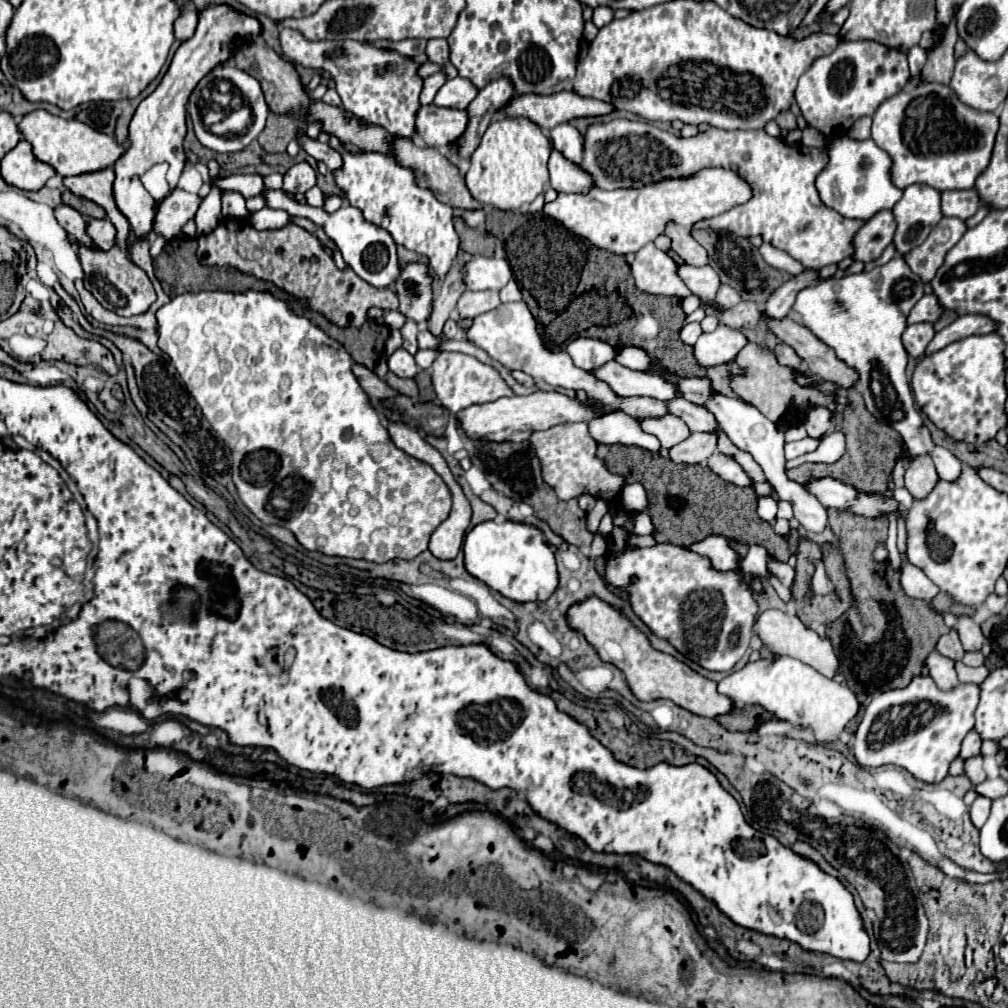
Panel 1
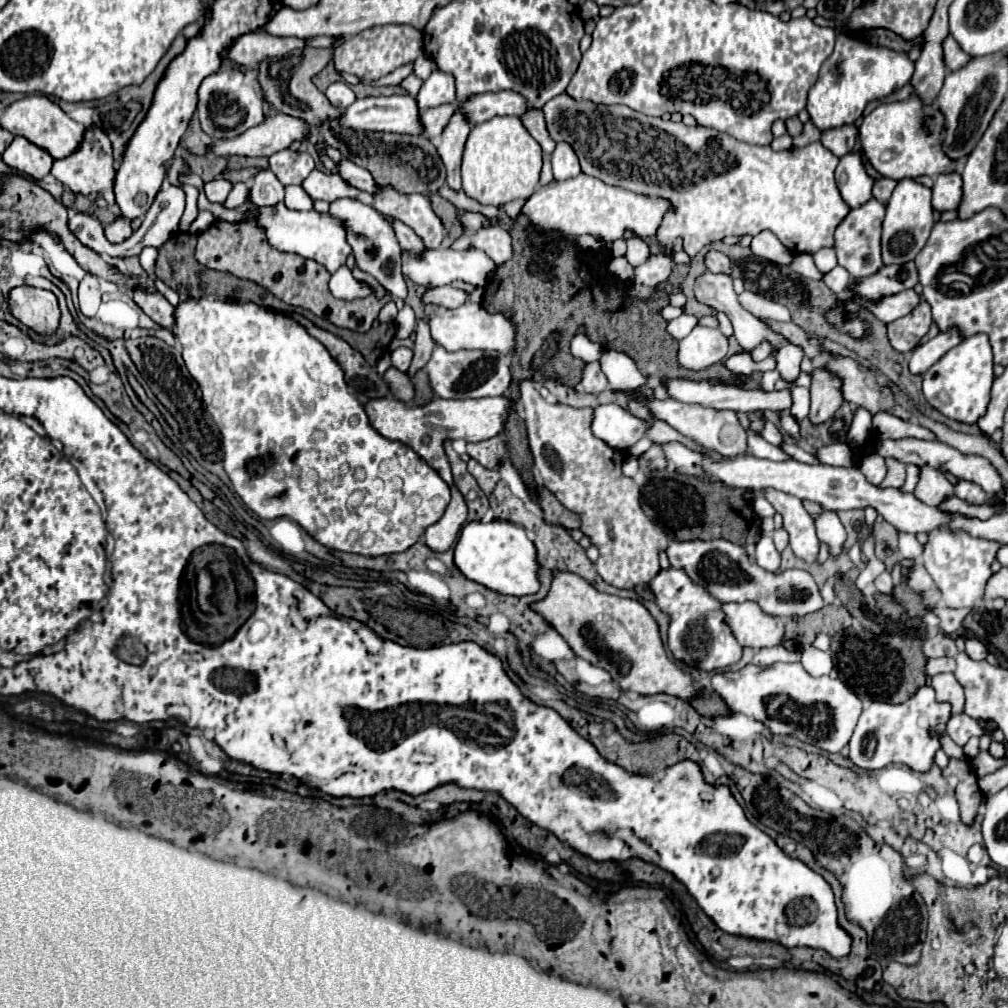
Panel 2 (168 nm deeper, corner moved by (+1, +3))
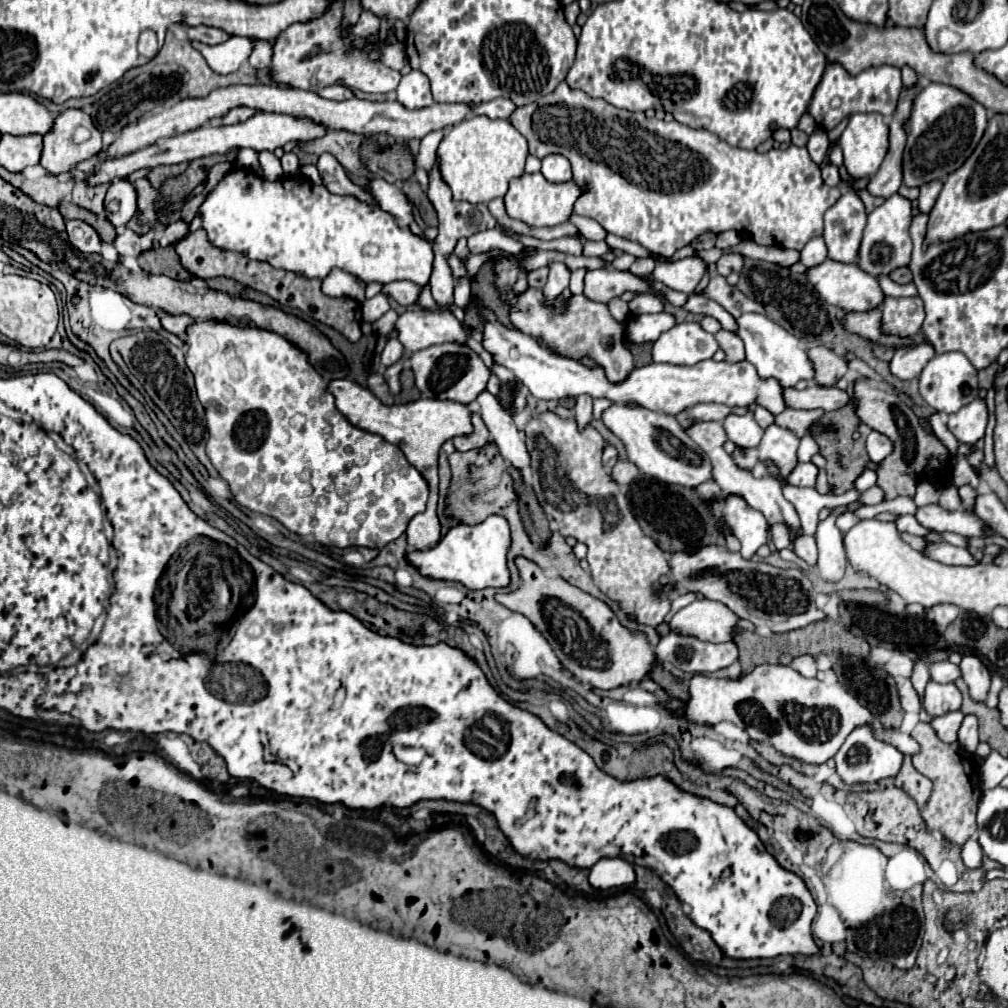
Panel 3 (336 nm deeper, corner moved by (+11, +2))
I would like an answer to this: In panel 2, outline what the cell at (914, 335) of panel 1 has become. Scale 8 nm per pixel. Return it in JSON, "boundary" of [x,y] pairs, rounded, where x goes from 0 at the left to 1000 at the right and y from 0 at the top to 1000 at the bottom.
{"boundary":[[[916,298],[904,312],[900,312],[880,323],[882,339],[888,347],[900,351],[922,329],[922,323],[924,323],[924,306]]]}

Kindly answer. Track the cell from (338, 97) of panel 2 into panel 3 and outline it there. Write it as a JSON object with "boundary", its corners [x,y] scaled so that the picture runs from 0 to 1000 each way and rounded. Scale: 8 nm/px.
{"boundary":[[[328,84],[328,86],[320,86],[316,90],[316,94],[322,98],[330,98],[330,100],[342,100],[342,98],[350,96],[350,90],[342,84]]]}

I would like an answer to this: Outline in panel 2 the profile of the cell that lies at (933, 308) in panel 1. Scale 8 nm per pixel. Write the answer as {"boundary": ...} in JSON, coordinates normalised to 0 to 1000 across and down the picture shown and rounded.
{"boundary":[[[896,288],[888,294],[876,296],[872,300],[858,300],[860,308],[864,308],[874,319],[882,321],[898,312],[906,310],[906,304],[910,304],[910,300],[914,300],[914,294],[908,288]]]}

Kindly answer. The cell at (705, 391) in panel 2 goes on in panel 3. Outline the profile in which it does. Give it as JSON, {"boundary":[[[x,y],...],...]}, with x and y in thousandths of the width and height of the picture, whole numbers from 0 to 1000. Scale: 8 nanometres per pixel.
{"boundary":[[[805,380],[801,386],[779,386],[777,390],[781,404],[787,406],[816,406],[816,408],[830,408],[836,406],[844,394],[840,388],[830,384],[813,384],[811,380]]]}

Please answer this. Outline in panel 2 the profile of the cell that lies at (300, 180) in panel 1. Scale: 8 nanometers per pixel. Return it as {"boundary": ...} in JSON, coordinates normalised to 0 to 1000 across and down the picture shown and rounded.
{"boundary":[[[279,149],[267,157],[267,169],[277,177],[281,185],[297,185],[313,167],[311,157],[305,151]]]}

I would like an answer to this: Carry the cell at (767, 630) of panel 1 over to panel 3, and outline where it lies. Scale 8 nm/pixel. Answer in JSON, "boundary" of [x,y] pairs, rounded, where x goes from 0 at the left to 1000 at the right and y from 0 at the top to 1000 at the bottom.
{"boundary":[[[691,594],[686,600],[674,604],[668,614],[664,616],[664,624],[672,630],[684,630],[684,632],[691,632],[695,636],[703,636],[703,638],[719,638],[727,634],[727,624],[731,622],[731,610],[717,598],[711,596],[703,596],[703,594]]]}

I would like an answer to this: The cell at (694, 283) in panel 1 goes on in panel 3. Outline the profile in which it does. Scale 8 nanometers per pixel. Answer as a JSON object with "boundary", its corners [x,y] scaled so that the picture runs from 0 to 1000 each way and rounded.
{"boundary":[[[753,311],[735,313],[735,314],[731,314],[731,320],[733,320],[731,332],[739,340],[741,358],[751,364],[751,370],[755,374],[759,374],[759,376],[769,374],[775,378],[777,384],[789,384],[791,378],[795,378],[795,376],[805,378],[809,374],[807,360],[805,360],[801,348],[795,346],[795,340],[793,340],[793,336],[789,336],[789,332],[777,328],[777,324],[773,324],[771,320],[767,320],[765,316],[761,316],[759,313],[753,313]]]}

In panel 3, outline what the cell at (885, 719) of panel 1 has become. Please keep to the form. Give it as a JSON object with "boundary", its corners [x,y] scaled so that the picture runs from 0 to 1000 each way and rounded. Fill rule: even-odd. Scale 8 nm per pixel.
{"boundary":[[[850,721],[834,739],[834,743],[828,749],[830,767],[840,779],[848,777],[870,777],[878,771],[888,771],[896,757],[896,747],[892,747],[886,739],[880,739],[876,735],[870,735],[860,721]],[[862,747],[862,751],[860,751]]]}

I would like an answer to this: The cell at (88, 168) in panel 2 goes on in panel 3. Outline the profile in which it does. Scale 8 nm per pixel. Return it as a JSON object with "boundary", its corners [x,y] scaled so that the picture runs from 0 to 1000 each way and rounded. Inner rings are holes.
{"boundary":[[[64,108],[55,116],[51,130],[43,136],[41,164],[49,172],[59,174],[64,172],[70,164],[90,158],[100,148],[100,132],[94,128],[90,116],[80,108]],[[76,126],[84,126],[88,130],[86,140],[72,140]]]}

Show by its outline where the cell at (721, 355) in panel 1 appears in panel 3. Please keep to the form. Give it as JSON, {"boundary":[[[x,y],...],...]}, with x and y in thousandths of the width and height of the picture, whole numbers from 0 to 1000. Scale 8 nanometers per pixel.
{"boundary":[[[672,320],[648,340],[646,356],[648,360],[689,362],[705,356],[711,346],[709,334],[697,328],[693,320]]]}

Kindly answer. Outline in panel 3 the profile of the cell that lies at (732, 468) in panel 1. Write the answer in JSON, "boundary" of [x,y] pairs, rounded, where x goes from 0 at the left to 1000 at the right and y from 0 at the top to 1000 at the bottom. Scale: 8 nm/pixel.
{"boundary":[[[523,247],[515,253],[511,253],[511,257],[503,257],[503,255],[487,255],[485,259],[489,259],[489,267],[491,267],[491,287],[495,289],[495,297],[499,301],[505,303],[505,316],[507,320],[535,336],[535,340],[539,340],[541,344],[549,346],[551,350],[564,354],[564,356],[578,356],[584,354],[590,360],[594,360],[596,364],[600,364],[602,374],[606,378],[616,378],[624,372],[624,368],[628,368],[628,352],[626,348],[620,344],[620,324],[618,320],[610,318],[602,307],[600,301],[590,301],[586,297],[582,297],[580,293],[566,293],[563,299],[559,297],[559,293],[551,295],[549,303],[545,305],[541,301],[541,293],[537,287],[533,285],[525,285],[519,291],[511,291],[509,283],[513,279],[513,271],[519,271],[519,263],[515,263],[515,257],[523,257],[525,253],[533,251],[533,247]]]}

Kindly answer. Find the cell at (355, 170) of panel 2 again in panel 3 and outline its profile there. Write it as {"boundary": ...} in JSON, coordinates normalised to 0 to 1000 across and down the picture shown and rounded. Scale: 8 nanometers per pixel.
{"boundary":[[[370,178],[368,188],[370,188],[370,195],[378,203],[378,207],[386,209],[396,219],[398,225],[406,225],[410,231],[418,233],[418,225],[410,219],[408,209],[402,209],[402,193],[396,188],[392,188],[388,182],[384,182],[380,178]]]}

